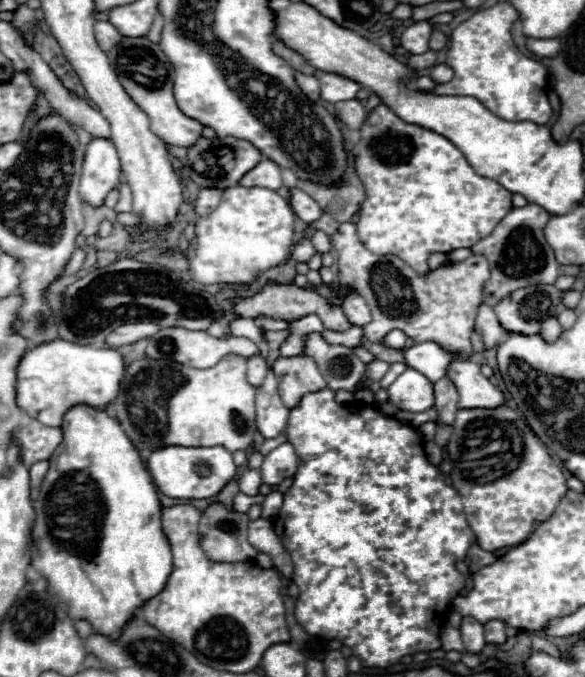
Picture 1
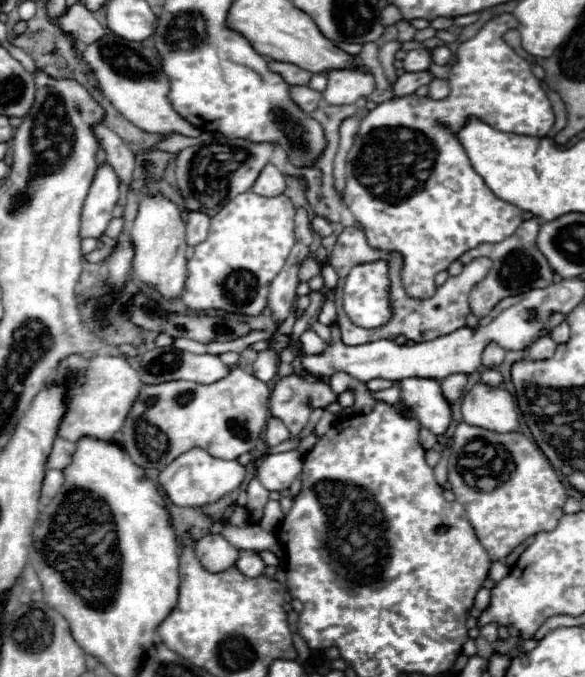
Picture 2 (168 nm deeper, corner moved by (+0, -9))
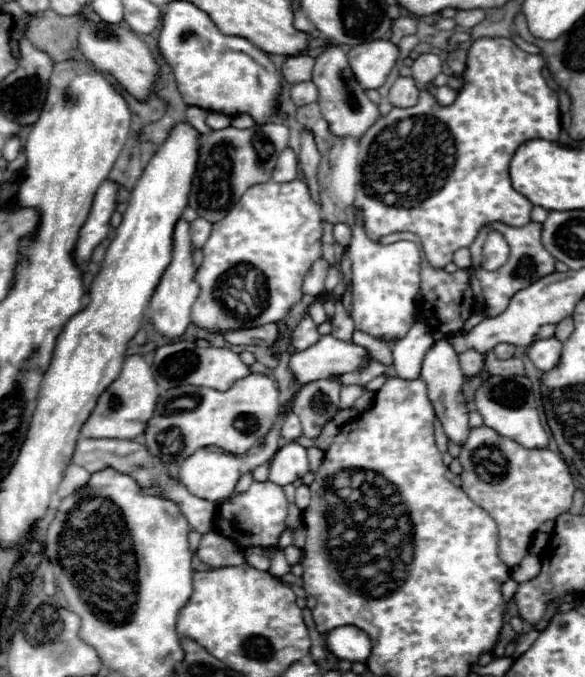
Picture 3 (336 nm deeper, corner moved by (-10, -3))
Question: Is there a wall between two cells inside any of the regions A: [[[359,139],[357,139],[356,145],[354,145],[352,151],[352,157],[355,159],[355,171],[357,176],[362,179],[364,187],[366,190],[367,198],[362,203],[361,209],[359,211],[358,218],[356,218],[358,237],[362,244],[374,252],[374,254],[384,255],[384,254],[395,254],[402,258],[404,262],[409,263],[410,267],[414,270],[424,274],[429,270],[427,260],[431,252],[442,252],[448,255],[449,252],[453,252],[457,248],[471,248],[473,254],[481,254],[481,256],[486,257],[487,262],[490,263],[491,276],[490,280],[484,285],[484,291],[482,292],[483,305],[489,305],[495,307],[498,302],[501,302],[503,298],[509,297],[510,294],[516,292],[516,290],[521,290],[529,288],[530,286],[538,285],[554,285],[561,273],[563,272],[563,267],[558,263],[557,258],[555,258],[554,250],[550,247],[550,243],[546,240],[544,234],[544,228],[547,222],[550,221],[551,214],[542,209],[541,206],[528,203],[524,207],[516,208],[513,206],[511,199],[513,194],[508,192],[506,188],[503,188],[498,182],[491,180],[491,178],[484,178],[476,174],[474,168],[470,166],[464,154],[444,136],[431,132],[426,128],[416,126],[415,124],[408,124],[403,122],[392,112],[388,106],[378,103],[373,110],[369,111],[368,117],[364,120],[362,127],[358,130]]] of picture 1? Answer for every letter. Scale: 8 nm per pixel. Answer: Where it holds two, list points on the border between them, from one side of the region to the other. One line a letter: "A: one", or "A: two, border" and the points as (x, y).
A: two, border (513, 206), (488, 234), (470, 247)

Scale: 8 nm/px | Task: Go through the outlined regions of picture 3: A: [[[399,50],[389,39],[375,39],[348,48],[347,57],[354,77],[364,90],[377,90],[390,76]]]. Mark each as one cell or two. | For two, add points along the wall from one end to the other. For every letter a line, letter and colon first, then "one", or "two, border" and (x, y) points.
A: one

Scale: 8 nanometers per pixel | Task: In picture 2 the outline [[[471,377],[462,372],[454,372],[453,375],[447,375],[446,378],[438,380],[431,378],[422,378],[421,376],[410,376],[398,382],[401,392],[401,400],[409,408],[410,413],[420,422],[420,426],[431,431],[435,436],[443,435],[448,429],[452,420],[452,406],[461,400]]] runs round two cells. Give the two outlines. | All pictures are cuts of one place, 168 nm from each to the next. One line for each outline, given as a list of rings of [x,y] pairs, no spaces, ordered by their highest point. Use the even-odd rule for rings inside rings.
[[[454,372],[453,375],[447,375],[446,378],[441,379],[442,391],[450,404],[455,405],[461,400],[469,387],[469,383],[466,385],[466,381],[470,380],[471,377],[462,372]]]
[[[410,376],[398,382],[401,400],[420,426],[435,436],[443,435],[452,420],[452,406],[446,399],[441,380]]]

